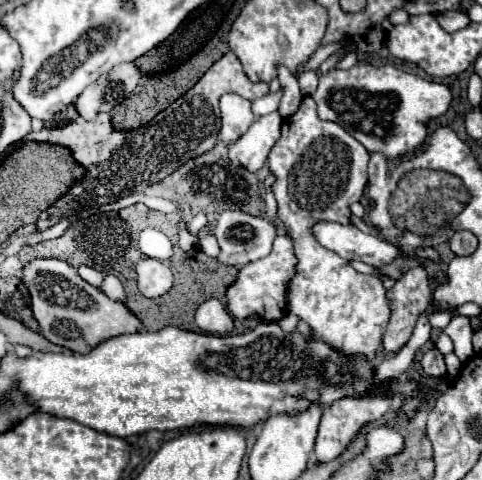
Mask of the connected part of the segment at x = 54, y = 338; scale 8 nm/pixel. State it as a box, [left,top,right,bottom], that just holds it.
[19,258,143,352]

